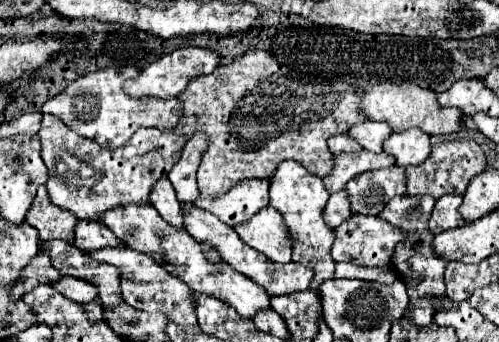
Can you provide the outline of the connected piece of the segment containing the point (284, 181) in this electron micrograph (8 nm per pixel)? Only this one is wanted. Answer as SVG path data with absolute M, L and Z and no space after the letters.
M285 160L281 162L281 166L277 168L277 174L273 176L269 194L271 194L271 206L283 214L289 226L289 234L293 240L293 262L301 262L315 272L311 290L319 294L321 282L327 278L333 278L333 272L335 272L335 262L331 258L331 246L333 246L335 234L323 220L323 210L325 210L325 202L329 200L329 192L325 190L321 178L309 174L297 162Z

